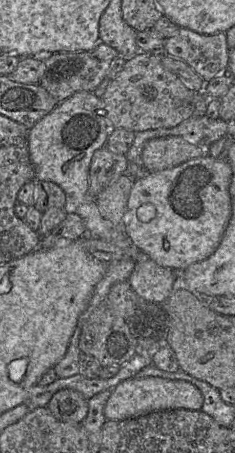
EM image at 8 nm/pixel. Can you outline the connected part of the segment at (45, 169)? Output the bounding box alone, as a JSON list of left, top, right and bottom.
[28,91,128,243]

